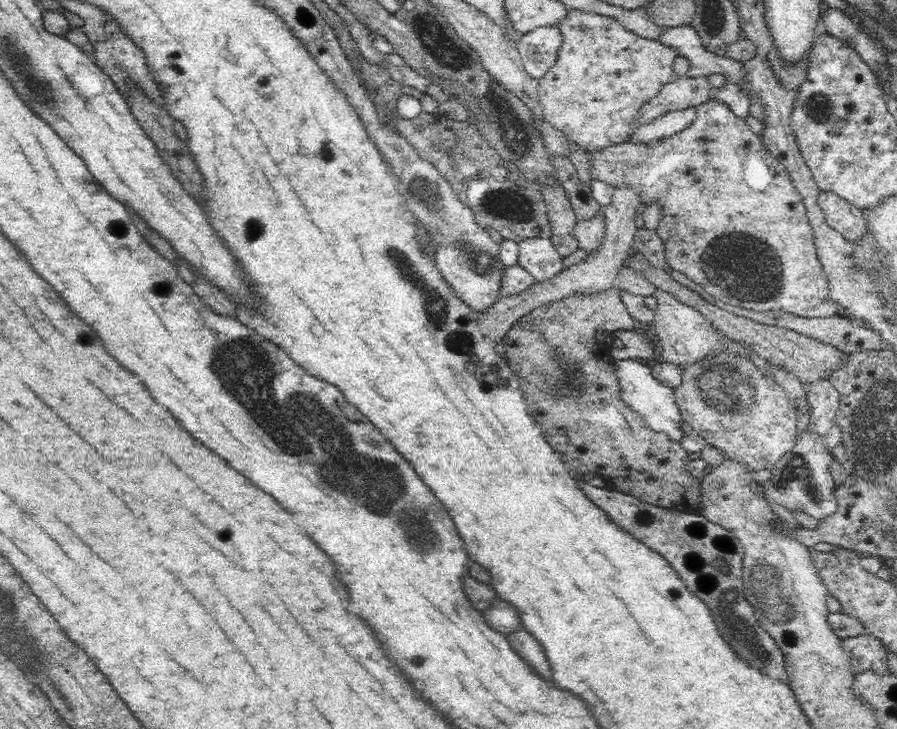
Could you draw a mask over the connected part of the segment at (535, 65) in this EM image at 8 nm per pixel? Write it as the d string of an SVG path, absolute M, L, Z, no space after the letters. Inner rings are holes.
M540 26L516 41L526 72L541 79L555 65L563 36L558 26Z

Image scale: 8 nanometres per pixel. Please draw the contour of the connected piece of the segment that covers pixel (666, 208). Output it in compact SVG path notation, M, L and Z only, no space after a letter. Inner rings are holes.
M707 98L702 104L695 107L694 122L676 134L650 141L649 143L626 141L617 145L610 145L599 151L585 151L593 178L612 184L612 186L627 186L634 192L639 192L641 204L659 202L662 207L662 220L655 228L655 232L663 240L666 262L678 272L683 272L690 280L700 284L708 294L718 300L723 300L728 306L756 310L786 310L790 314L805 318L819 318L820 316L834 316L839 305L831 299L829 282L817 255L813 241L811 222L807 215L807 208L802 195L792 182L786 167L764 146L762 139L751 132L749 125L732 111L726 103L714 98Z

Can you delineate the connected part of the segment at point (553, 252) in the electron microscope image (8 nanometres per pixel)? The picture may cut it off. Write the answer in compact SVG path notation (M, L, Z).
M532 237L519 242L518 263L537 282L542 282L550 280L561 272L564 257L560 256L551 239Z

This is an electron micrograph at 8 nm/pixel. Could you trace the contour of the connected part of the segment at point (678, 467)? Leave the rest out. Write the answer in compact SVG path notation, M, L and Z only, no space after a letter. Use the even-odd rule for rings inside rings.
M610 287L596 294L576 293L550 305L542 306L522 316L503 340L505 358L520 379L526 400L526 410L542 429L544 438L552 448L562 453L570 468L580 476L584 472L599 474L609 488L635 496L654 506L674 508L679 511L701 510L701 480L687 471L688 453L680 441L672 441L666 433L652 430L638 413L623 401L619 379L616 375L616 358L613 348L597 340L599 333L615 330L633 330L634 319L620 299L620 289Z

